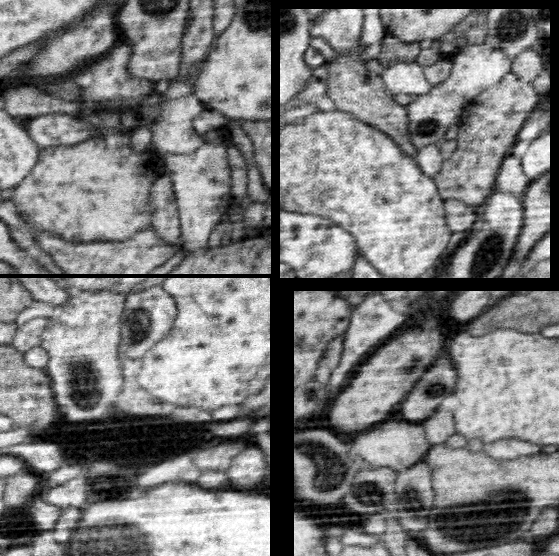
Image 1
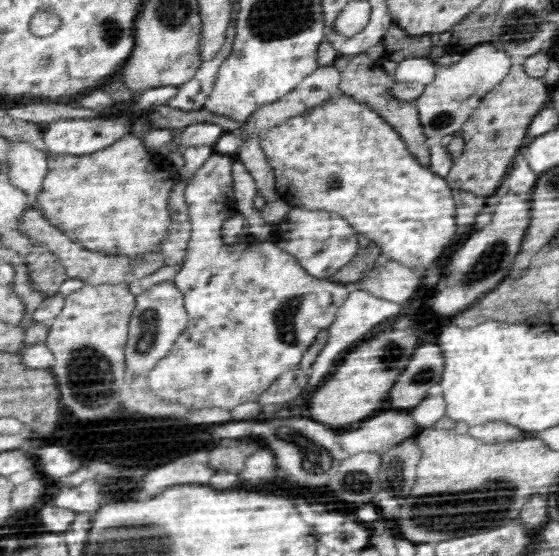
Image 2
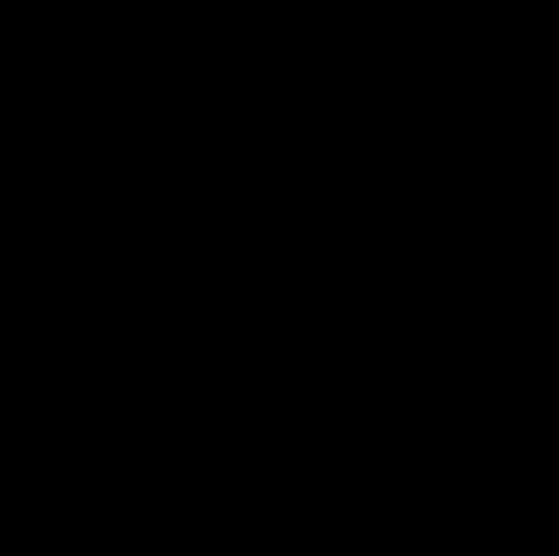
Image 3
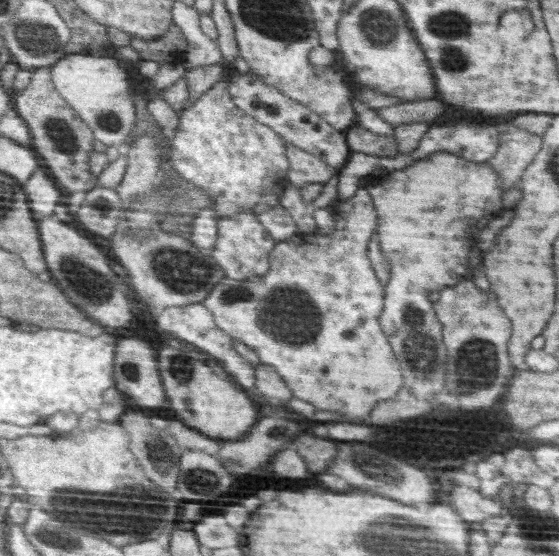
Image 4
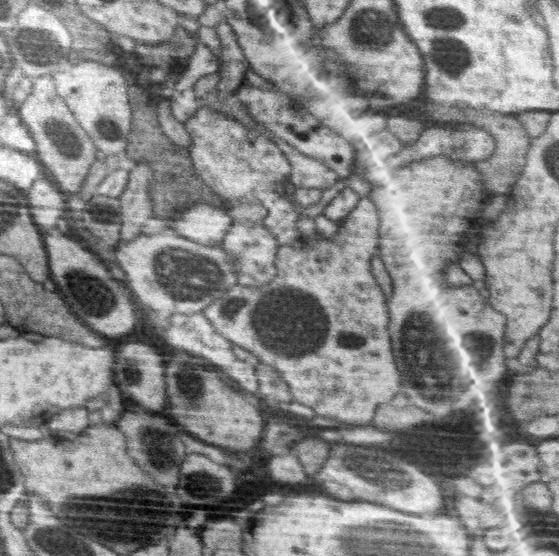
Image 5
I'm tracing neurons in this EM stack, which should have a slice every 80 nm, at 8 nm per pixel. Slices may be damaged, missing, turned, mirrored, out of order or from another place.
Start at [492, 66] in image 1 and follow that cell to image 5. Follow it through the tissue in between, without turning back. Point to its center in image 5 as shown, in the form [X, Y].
[98, 93]

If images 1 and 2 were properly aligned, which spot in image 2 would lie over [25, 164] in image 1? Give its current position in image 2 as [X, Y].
[34, 169]

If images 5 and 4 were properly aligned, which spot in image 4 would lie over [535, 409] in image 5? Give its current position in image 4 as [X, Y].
[538, 414]

